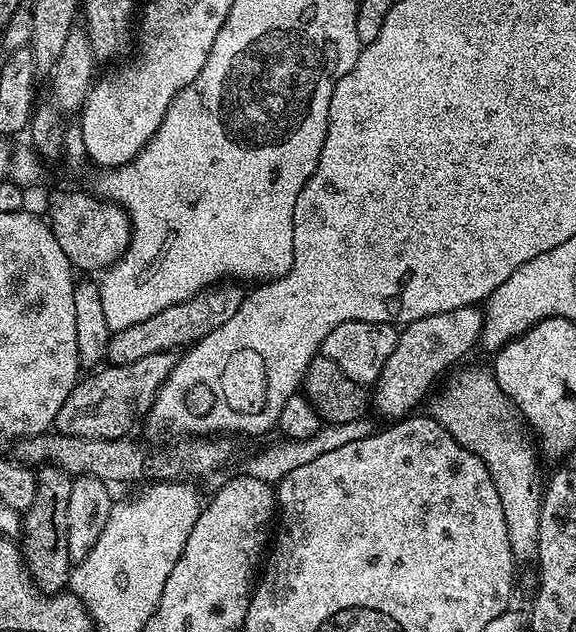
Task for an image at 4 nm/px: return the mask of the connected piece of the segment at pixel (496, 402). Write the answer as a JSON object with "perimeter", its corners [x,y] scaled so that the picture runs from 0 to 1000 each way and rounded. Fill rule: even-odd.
{"perimeter":[[[818,582],[800,590],[797,601],[780,603],[762,622],[759,620],[753,622],[755,634],[745,646],[747,657],[753,658],[766,674],[773,674],[773,680],[780,680],[780,687],[786,687],[786,693],[793,699],[800,699],[800,706],[807,706],[807,712],[828,718],[828,725],[835,725],[835,731],[842,731],[842,737],[856,756],[856,769],[863,769],[870,801],[877,804],[877,832],[884,839],[884,858],[896,888],[908,889],[920,880],[924,884],[936,872],[936,807],[929,801],[915,802],[920,801],[922,790],[929,785],[931,710],[927,707],[922,710],[915,704],[915,696],[908,691],[911,677],[896,647],[870,617],[870,611],[863,611],[858,587],[847,584],[844,589],[839,582]]]}

